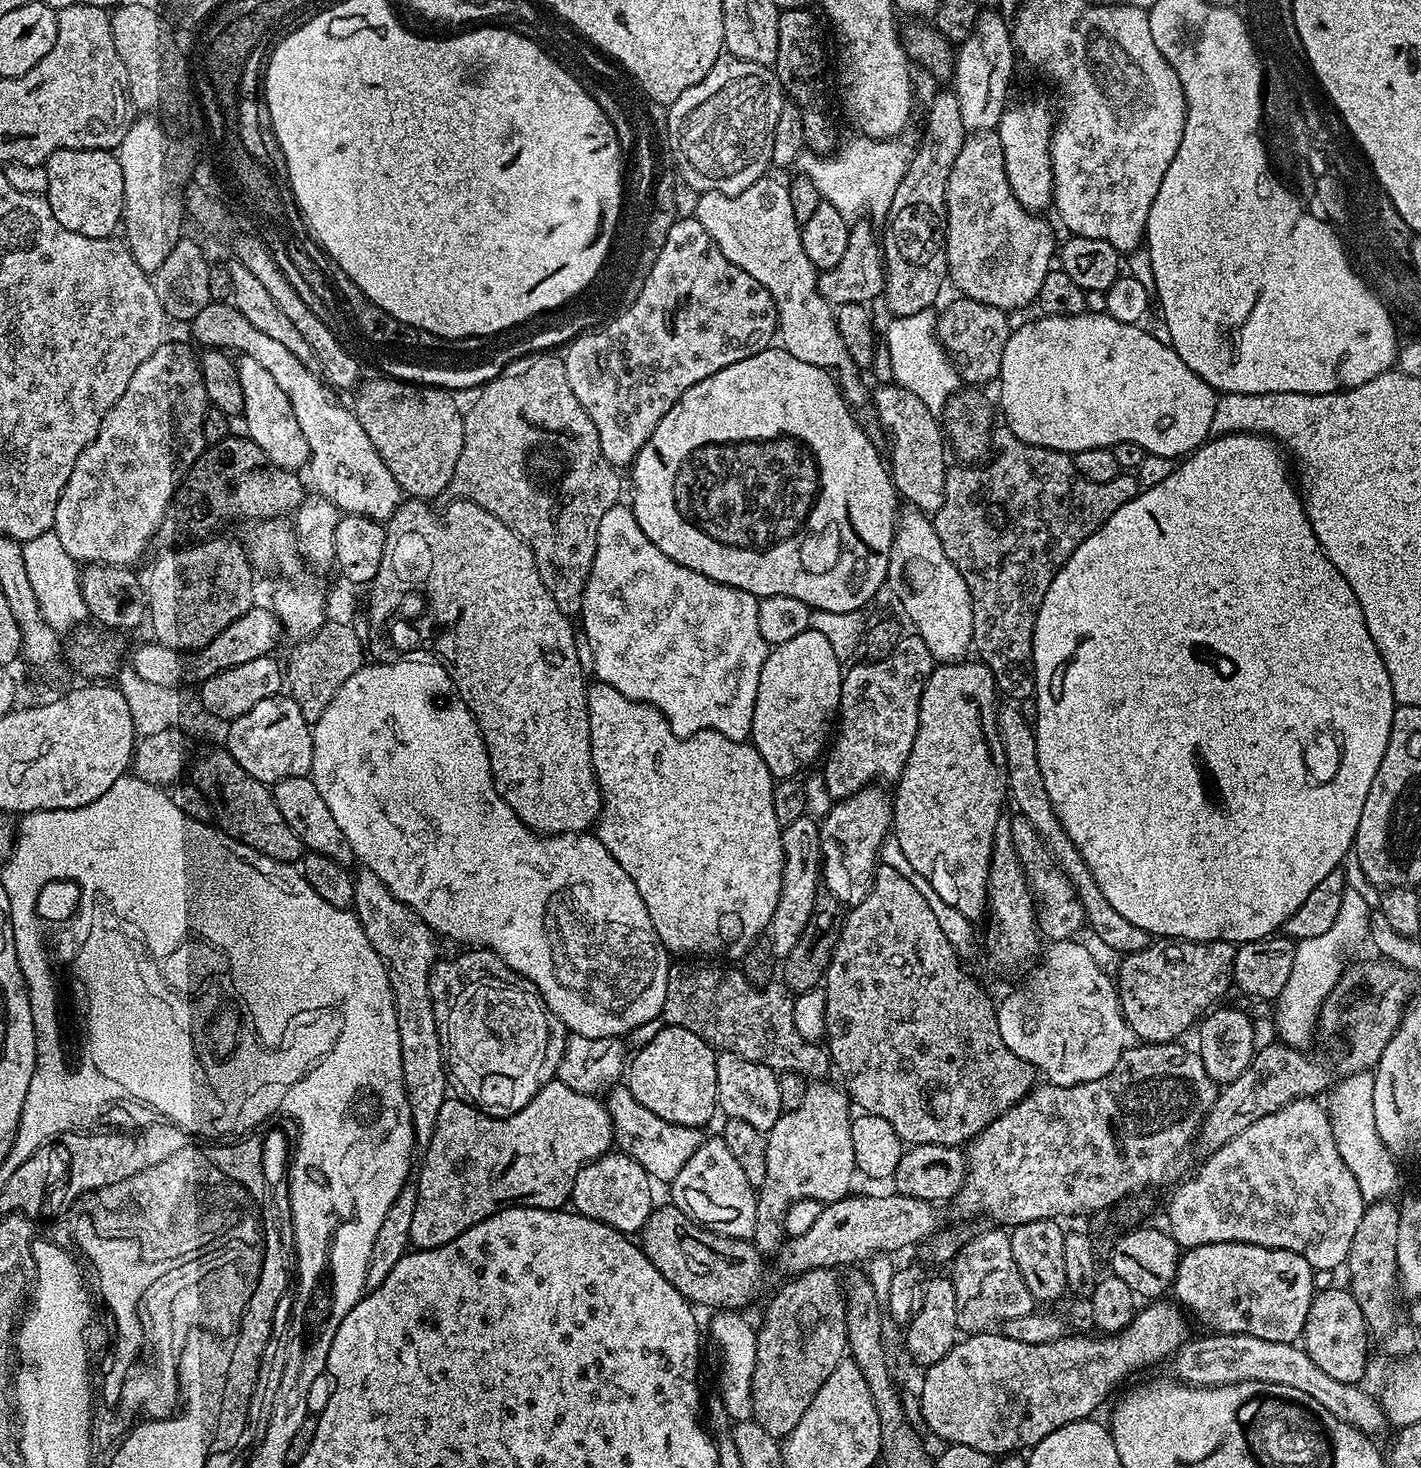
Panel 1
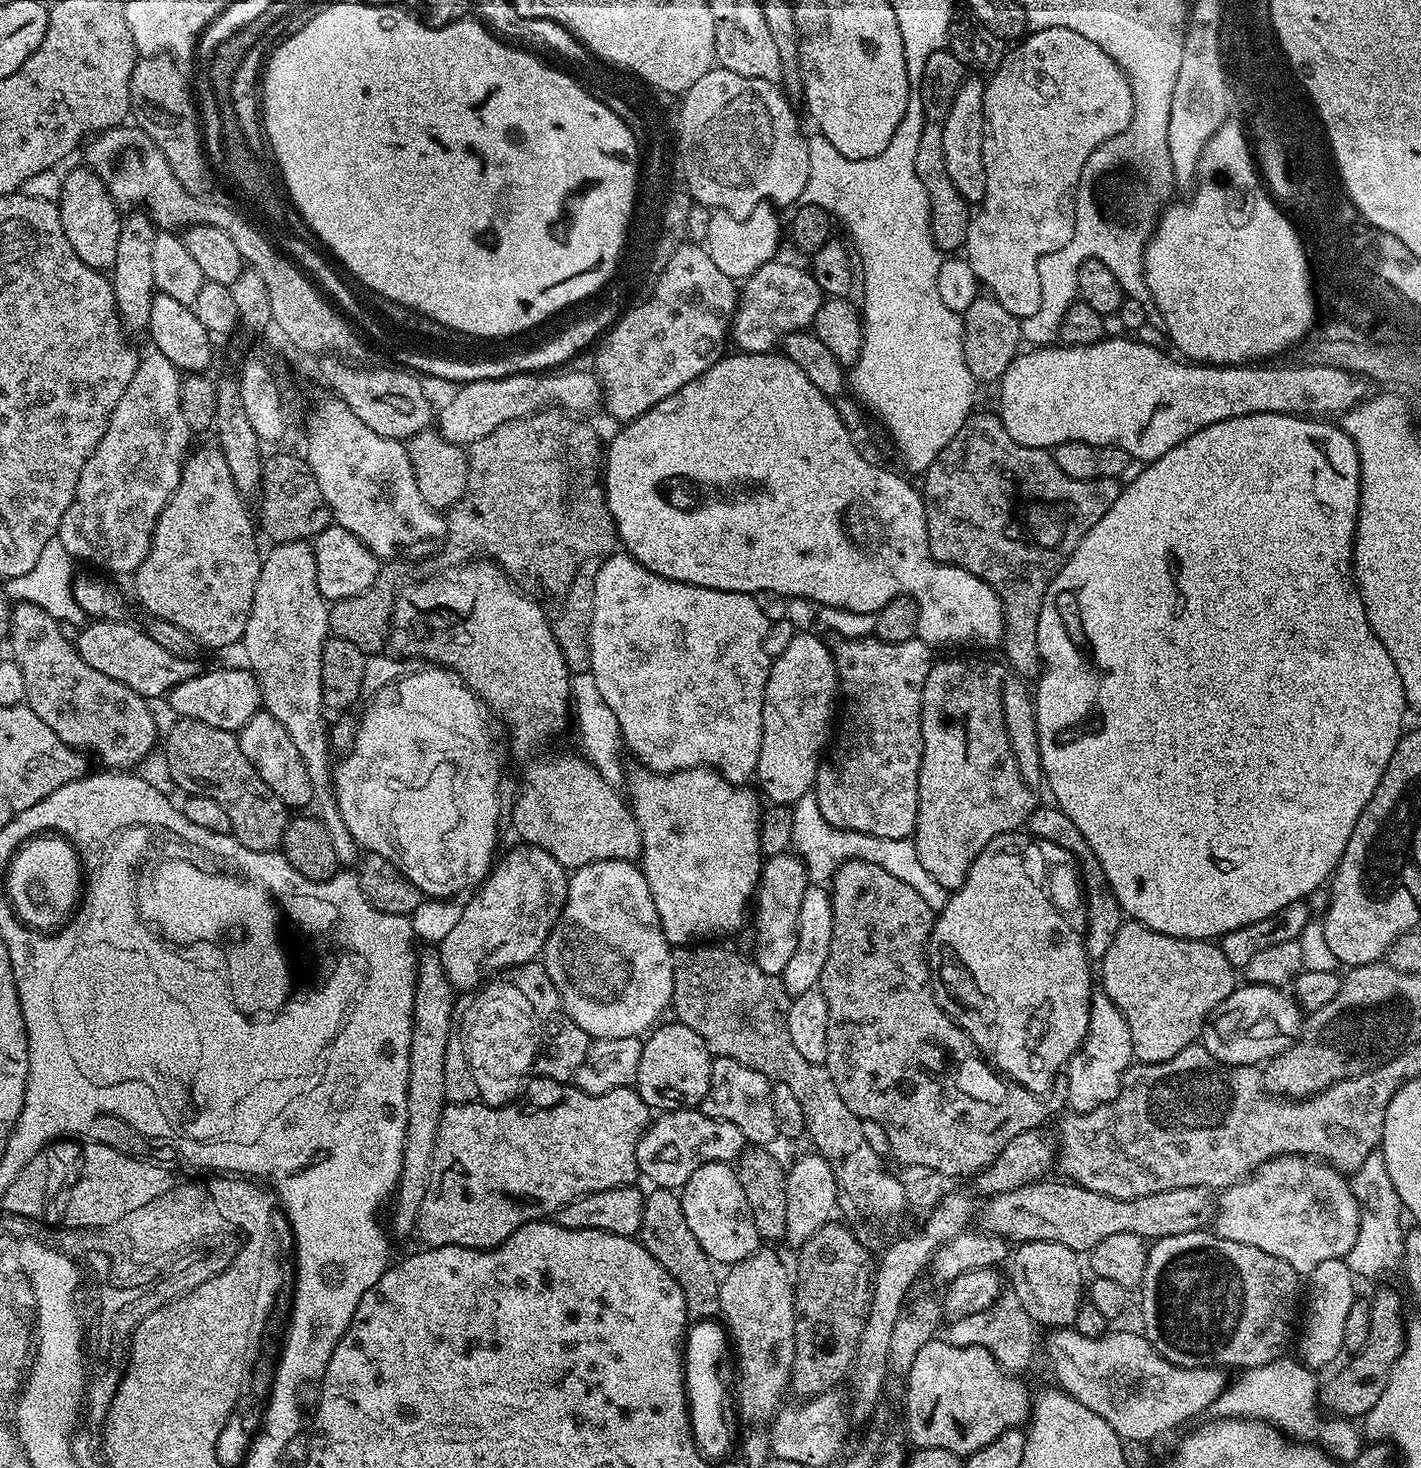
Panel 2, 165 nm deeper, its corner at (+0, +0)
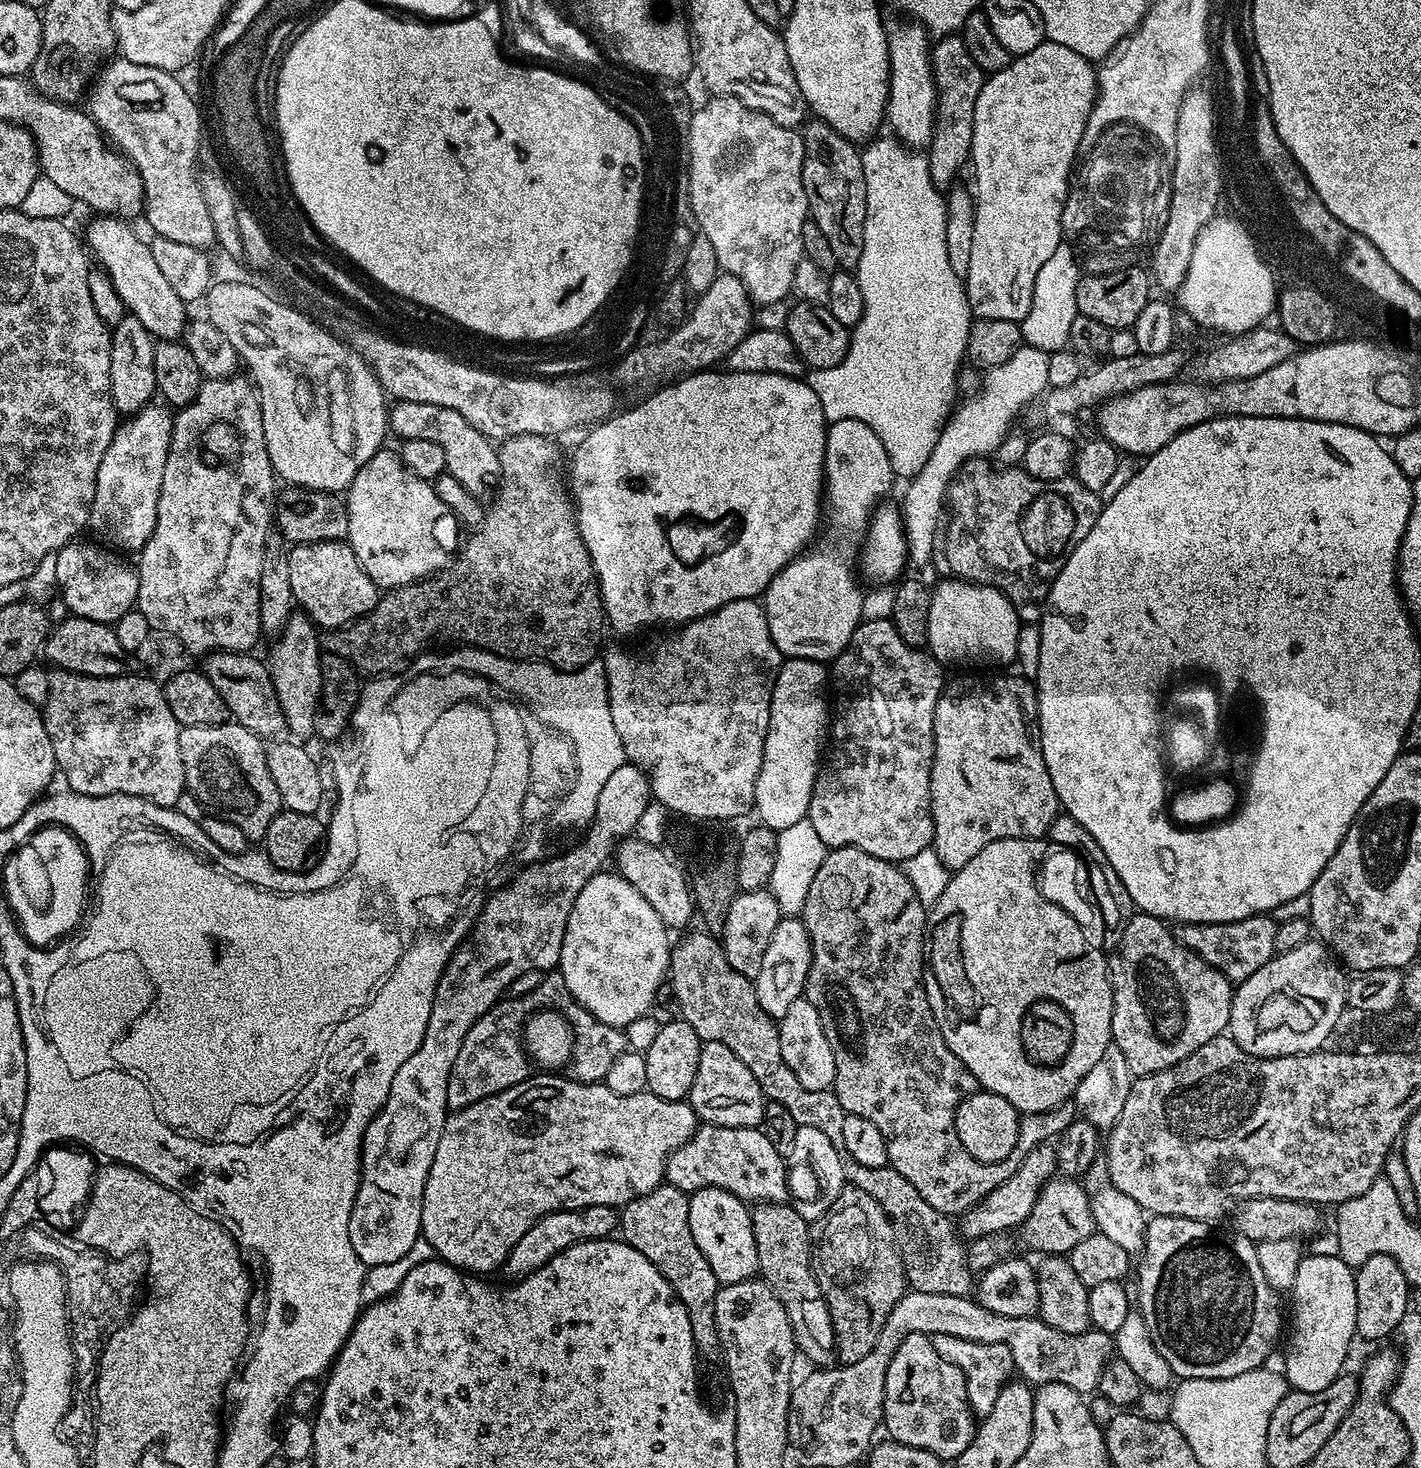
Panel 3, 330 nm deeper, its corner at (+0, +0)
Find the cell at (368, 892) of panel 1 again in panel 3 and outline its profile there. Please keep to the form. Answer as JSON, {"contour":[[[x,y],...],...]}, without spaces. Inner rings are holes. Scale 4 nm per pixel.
{"contour":[[[292,614],[275,637],[276,645],[266,656],[268,672],[282,706],[284,723],[293,737],[312,736],[316,731],[316,717],[320,710],[320,691],[322,690],[322,670],[320,658],[322,649],[318,629],[307,616]]]}

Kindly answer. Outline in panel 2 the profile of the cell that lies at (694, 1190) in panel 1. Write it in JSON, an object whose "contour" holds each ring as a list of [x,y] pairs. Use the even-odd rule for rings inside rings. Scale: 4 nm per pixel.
{"contour":[[[710,1162],[698,1166],[698,1170],[694,1170],[683,1188],[679,1189],[678,1195],[682,1214],[686,1214],[686,1222],[694,1238],[717,1265],[731,1266],[742,1262],[761,1247],[762,1241],[754,1226],[746,1194],[742,1194],[742,1182],[738,1182],[738,1174],[731,1163]]]}

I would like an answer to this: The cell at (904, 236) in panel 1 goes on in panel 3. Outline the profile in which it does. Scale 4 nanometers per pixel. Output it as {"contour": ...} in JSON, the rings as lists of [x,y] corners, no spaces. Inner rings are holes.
{"contour":[[[944,34],[931,45],[932,77],[936,83],[936,123],[932,139],[926,145],[930,178],[937,188],[944,190],[953,183],[952,175],[962,164],[967,165],[974,138],[974,102],[984,85],[986,74],[966,50],[963,35]]]}

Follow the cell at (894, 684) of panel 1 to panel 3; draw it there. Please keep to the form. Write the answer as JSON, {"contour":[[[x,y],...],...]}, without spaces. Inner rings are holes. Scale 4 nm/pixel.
{"contour":[[[861,619],[850,642],[831,661],[834,719],[830,724],[830,751],[816,775],[806,817],[818,838],[822,838],[825,849],[861,848],[866,854],[874,854],[874,858],[903,862],[931,845],[934,834],[930,798],[934,710],[946,687],[940,668],[943,668],[941,661],[923,647],[907,645],[891,619]]]}

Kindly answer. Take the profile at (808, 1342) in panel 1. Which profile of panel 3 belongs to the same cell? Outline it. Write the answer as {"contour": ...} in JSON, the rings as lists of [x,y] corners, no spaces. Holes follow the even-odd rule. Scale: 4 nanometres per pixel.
{"contour":[[[846,1186],[838,1194],[836,1201],[830,1206],[823,1220],[813,1223],[812,1233],[812,1270],[816,1280],[824,1289],[824,1300],[832,1315],[832,1325],[836,1335],[836,1355],[841,1365],[857,1364],[866,1354],[874,1350],[878,1342],[878,1334],[894,1306],[904,1297],[906,1281],[904,1279],[904,1263],[898,1247],[898,1233],[886,1210],[866,1194],[866,1190],[858,1190]]]}

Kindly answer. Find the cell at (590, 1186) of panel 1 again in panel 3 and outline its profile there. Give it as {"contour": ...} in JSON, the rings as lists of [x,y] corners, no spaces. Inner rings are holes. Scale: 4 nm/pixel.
{"contour":[[[586,1206],[585,1208],[575,1208],[574,1210],[558,1210],[538,1218],[522,1238],[518,1238],[518,1243],[514,1250],[510,1250],[507,1260],[502,1265],[502,1272],[512,1276],[508,1278],[523,1278],[528,1276],[534,1270],[546,1266],[550,1258],[562,1254],[570,1246],[578,1242],[587,1240],[607,1240],[617,1231],[618,1212],[616,1208],[610,1206]]]}

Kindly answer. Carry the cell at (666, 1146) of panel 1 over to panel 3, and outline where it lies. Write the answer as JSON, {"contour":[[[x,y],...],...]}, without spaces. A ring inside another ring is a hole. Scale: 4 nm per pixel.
{"contour":[[[701,1123],[694,1135],[670,1154],[664,1178],[689,1194],[703,1188],[721,1188],[730,1190],[730,1194],[745,1202],[783,1204],[789,1199],[785,1157],[774,1150],[770,1138],[766,1138],[760,1128],[727,1128]]]}

